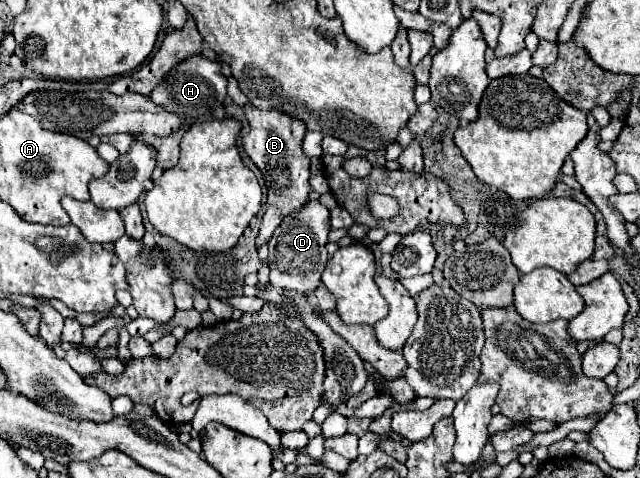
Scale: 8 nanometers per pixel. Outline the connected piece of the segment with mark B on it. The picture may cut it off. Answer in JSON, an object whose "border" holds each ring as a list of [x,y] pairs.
{"border":[[[250,103],[244,105],[242,109],[244,109],[244,115],[250,123],[250,131],[242,139],[242,147],[244,147],[246,155],[262,171],[262,175],[266,179],[266,189],[268,189],[268,201],[266,201],[268,207],[266,207],[266,213],[262,217],[262,225],[260,225],[258,237],[256,237],[256,245],[262,245],[272,237],[272,233],[280,225],[282,217],[286,217],[294,209],[300,209],[308,201],[308,195],[310,195],[310,185],[308,185],[310,157],[302,149],[306,125],[302,119],[292,117],[288,113],[282,113],[278,109],[264,111],[264,109],[258,109]]]}

